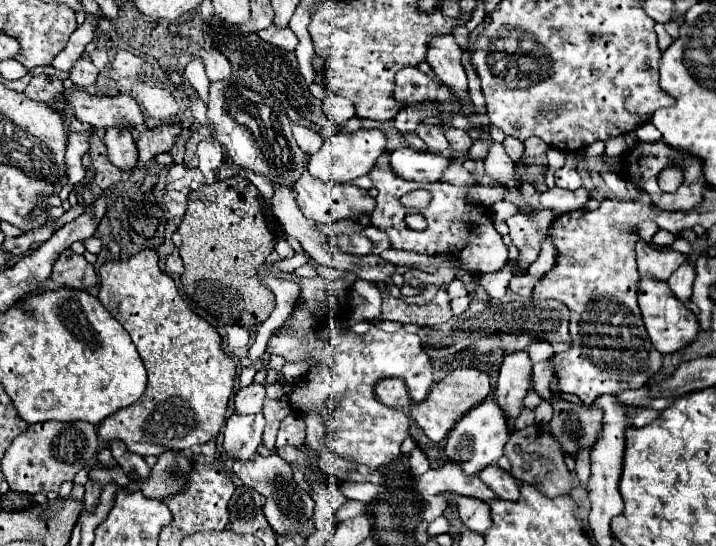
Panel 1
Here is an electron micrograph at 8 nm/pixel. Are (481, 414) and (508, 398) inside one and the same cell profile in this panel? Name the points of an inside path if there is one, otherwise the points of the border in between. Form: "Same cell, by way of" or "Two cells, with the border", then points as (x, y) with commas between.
Two cells, with the border (493, 394), (497, 399), (497, 402), (500, 404), (500, 407), (504, 410), (505, 416), (508, 417), (508, 423), (510, 424), (510, 427), (513, 428)

